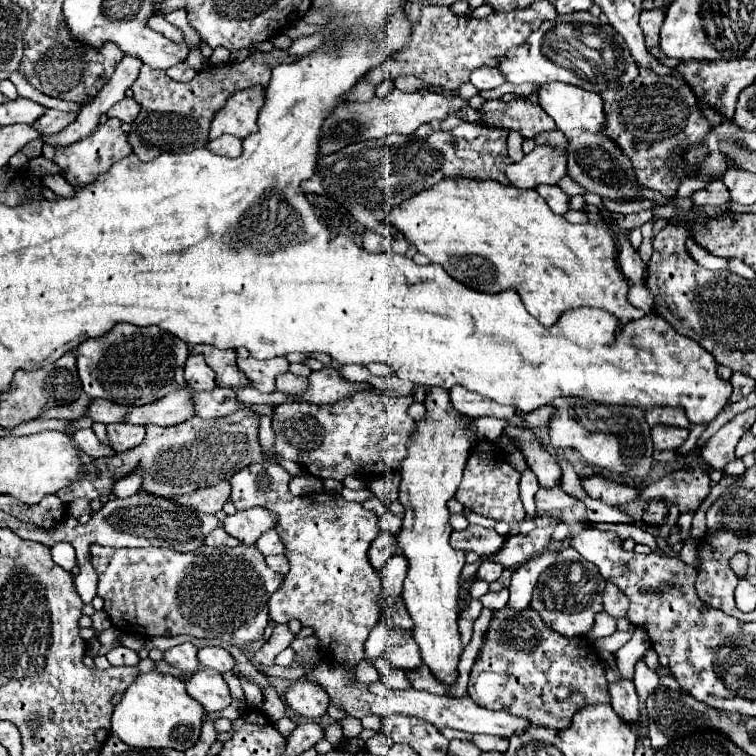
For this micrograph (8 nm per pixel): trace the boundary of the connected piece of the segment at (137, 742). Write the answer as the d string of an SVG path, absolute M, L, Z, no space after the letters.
M145 673L139 675L121 703L113 709L111 717L111 733L117 735L129 747L171 747L177 751L185 751L197 743L197 735L201 733L205 709L185 691L185 681L177 679L169 673Z

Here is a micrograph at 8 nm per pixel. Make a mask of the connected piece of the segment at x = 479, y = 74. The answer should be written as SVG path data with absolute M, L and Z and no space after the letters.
M479 67L477 71L473 71L471 75L471 83L483 91L483 89L493 89L499 87L501 83L505 83L505 75L501 69L493 69L493 67Z

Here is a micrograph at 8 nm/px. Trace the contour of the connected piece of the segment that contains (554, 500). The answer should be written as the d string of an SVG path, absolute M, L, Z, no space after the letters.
M559 485L553 487L553 489L543 489L543 491L537 491L537 507L539 507L539 513L549 513L549 511L561 511L565 507L575 507L579 503L577 497L565 493Z

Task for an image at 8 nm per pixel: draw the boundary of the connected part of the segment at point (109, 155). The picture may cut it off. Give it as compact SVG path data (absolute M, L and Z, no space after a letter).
M109 119L105 125L99 125L89 137L73 143L71 147L63 147L63 149L53 149L49 145L43 147L43 157L57 163L59 169L61 169L61 175L73 187L85 187L85 185L93 183L97 179L97 175L109 171L113 163L121 161L127 155L131 155L131 147L127 143L127 135L121 131L119 119Z

